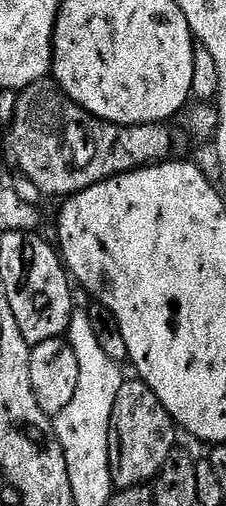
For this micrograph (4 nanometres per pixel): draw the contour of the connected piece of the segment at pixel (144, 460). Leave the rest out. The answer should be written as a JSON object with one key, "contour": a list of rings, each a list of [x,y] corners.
{"contour":[[[123,381],[120,392],[116,392],[116,404],[112,404],[112,416],[110,417],[108,460],[110,461],[112,480],[118,490],[127,490],[133,486],[153,483],[160,472],[160,468],[164,468],[168,456],[174,453],[176,449],[174,441],[177,440],[178,434],[180,435],[179,427],[168,412],[168,408],[164,408],[164,404],[160,404],[160,396],[156,396],[156,392],[152,392],[152,388],[148,388],[146,382],[133,381]]]}

